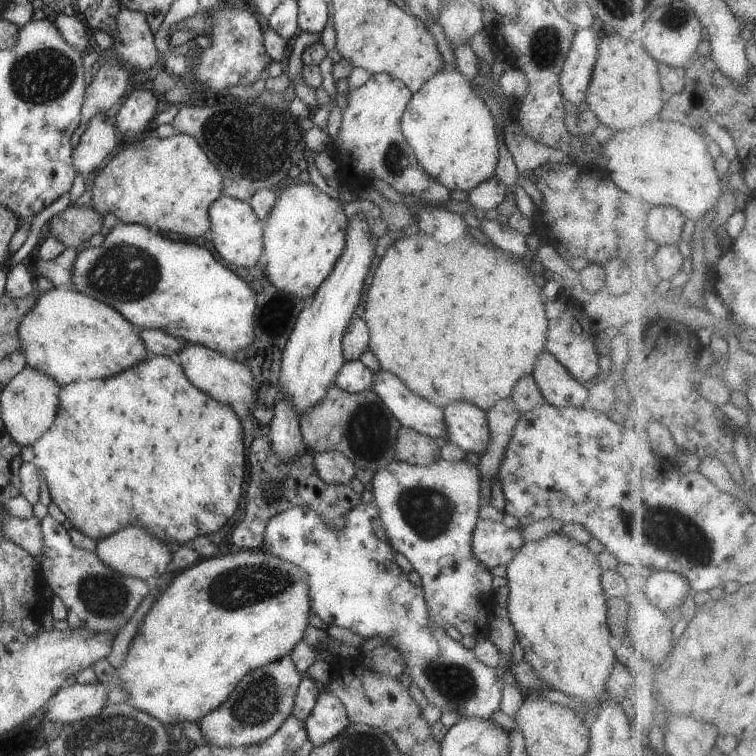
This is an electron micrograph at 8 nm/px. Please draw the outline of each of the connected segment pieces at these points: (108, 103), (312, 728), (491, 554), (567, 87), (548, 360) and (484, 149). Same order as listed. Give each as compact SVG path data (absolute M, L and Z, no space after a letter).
M111 59L101 66L86 85L85 101L81 108L81 122L88 122L98 113L105 113L124 96L128 86L129 67Z
M327 691L318 695L316 706L305 720L305 729L310 742L319 747L338 738L350 724L342 701Z
M478 519L472 535L475 557L489 569L508 566L524 546L524 526L508 527L490 519Z
M596 28L576 30L569 55L560 71L559 85L563 97L574 108L587 100L599 42L600 35Z
M544 350L538 357L532 376L543 394L544 402L560 408L585 407L588 387L578 382L548 351Z
M445 66L413 93L401 118L402 134L413 148L420 166L449 191L460 188L470 192L481 182L495 176L498 162L498 134L492 112L472 89L471 83L458 69Z

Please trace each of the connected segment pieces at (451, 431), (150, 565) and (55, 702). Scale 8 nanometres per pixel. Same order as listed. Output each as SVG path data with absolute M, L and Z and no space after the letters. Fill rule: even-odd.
M466 401L448 403L443 409L448 440L457 444L466 454L484 454L490 442L487 414L475 404Z
M129 526L97 541L96 556L112 570L127 577L134 577L143 581L152 582L169 571L171 562L170 545L159 541L155 536L148 534L139 527Z
M76 683L62 687L46 704L41 717L60 724L81 722L96 718L108 705L108 688L102 683Z

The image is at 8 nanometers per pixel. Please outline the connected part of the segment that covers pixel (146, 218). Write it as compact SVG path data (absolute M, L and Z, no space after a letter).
M177 133L171 137L150 137L126 146L118 152L100 172L92 184L90 207L102 216L111 212L117 220L147 226L156 232L174 232L182 238L196 240L200 236L209 236L211 220L208 209L212 202L223 194L223 174L206 156L196 138L189 134Z

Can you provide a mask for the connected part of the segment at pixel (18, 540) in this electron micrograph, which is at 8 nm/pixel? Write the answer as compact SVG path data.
M6 515L3 519L3 531L10 541L28 551L36 559L43 555L43 534L40 520L35 516L27 519Z

